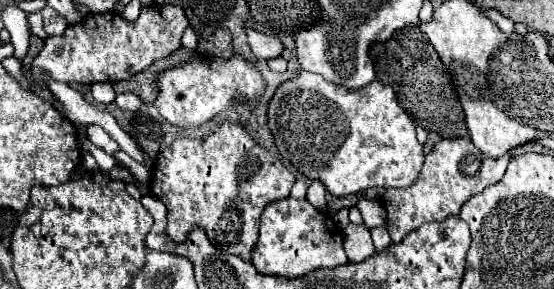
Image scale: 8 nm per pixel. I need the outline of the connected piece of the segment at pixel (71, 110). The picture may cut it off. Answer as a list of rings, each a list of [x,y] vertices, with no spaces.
[[[48,82],[50,92],[64,104],[64,116],[76,126],[88,126],[88,124],[100,124],[120,146],[120,150],[124,150],[126,154],[130,154],[134,160],[138,160],[140,164],[144,162],[142,152],[138,150],[138,144],[118,126],[118,122],[114,120],[114,116],[106,110],[100,110],[98,106],[90,104],[78,90],[70,88],[64,82]]]

